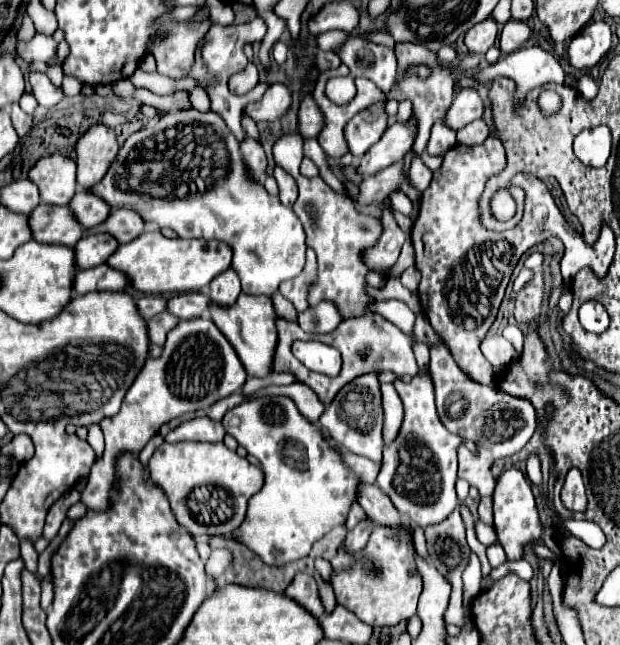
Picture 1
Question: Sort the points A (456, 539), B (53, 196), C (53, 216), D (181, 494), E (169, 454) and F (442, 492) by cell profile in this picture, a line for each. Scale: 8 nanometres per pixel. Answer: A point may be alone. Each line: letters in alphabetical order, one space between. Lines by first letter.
A
B
C
D E
F

